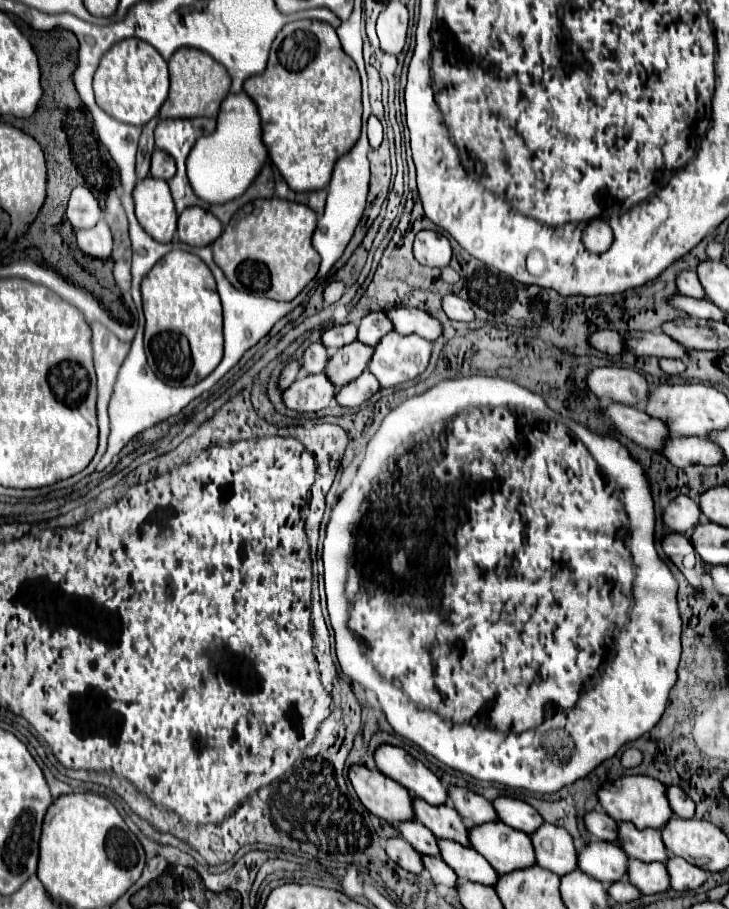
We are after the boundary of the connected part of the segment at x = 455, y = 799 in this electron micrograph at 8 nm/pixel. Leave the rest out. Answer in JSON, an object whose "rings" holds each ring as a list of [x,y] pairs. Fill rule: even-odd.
{"rings":[[[448,786],[448,802],[456,808],[456,812],[460,812],[460,816],[468,824],[482,824],[482,822],[498,820],[490,800],[486,800],[480,794],[470,792],[468,788]]]}

